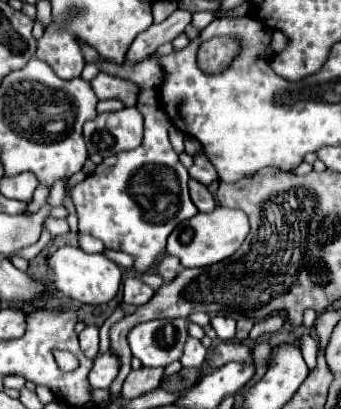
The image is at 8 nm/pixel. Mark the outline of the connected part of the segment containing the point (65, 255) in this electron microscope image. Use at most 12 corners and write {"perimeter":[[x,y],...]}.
{"perimeter":[[64,245],[48,259],[56,289],[80,303],[118,295],[122,271]]}

